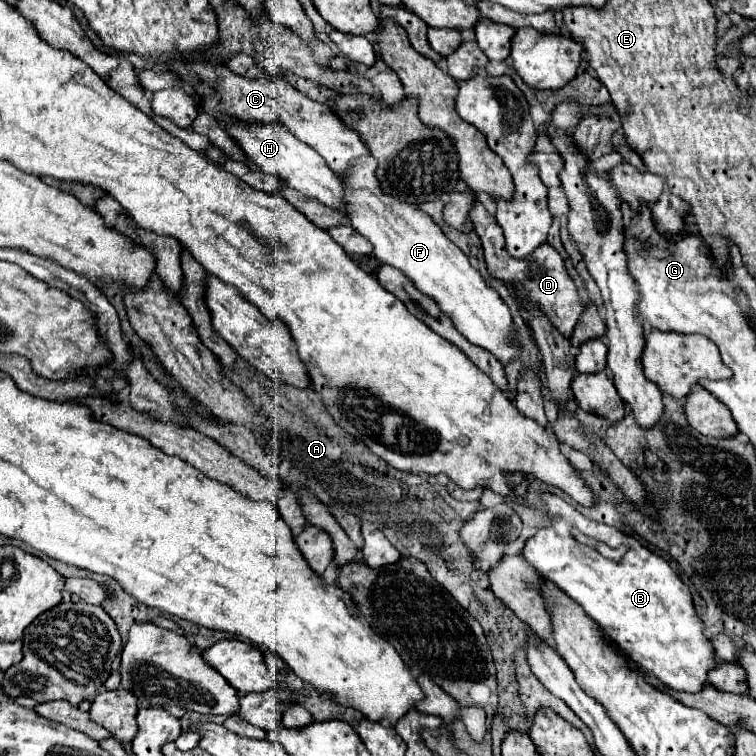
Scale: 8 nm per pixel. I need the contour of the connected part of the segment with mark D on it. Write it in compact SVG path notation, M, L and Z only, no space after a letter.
M477 201L475 207L471 209L469 217L473 219L473 227L477 231L477 235L481 237L483 243L483 251L485 251L485 263L489 269L489 275L497 281L509 283L513 287L525 287L527 297L533 305L537 305L547 317L549 321L553 321L553 327L559 329L559 333L563 337L571 337L579 315L583 313L583 305L579 301L579 293L577 287L573 283L573 279L569 277L563 257L549 245L541 245L541 249L533 251L533 257L527 259L517 259L517 257L509 257L507 249L505 249L505 239L503 239L503 229L497 225L495 217Z

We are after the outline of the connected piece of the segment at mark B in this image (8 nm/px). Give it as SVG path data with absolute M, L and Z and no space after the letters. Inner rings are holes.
M545 493L543 501L553 517L549 517L551 523L547 527L541 527L527 541L523 549L525 561L577 601L641 669L655 675L665 687L687 693L701 691L709 683L707 673L717 665L717 655L711 641L705 637L705 625L695 611L689 587L679 579L671 565L645 549L635 537L585 519L561 497ZM573 527L611 547L625 545L627 553L623 561L615 563L605 559L593 547L577 543L569 533Z

